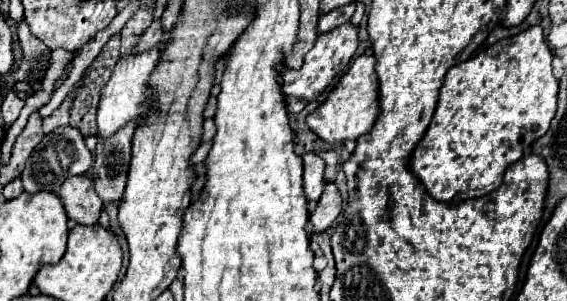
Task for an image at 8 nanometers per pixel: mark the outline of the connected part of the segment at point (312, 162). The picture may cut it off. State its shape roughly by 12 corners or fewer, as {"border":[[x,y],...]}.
{"border":[[304,153],[304,195],[318,203],[324,189],[324,159]]}

